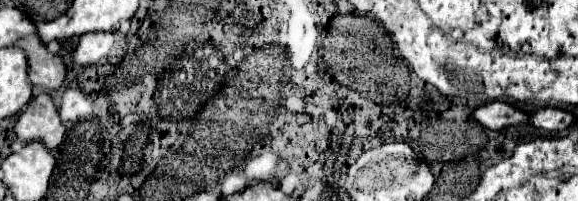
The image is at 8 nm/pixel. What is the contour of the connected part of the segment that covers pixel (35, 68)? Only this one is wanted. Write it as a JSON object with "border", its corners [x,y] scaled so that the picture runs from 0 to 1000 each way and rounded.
{"border":[[[67,174],[40,184],[29,234],[47,264],[50,294],[50,403],[78,443],[102,443],[116,383],[116,323],[106,274],[88,274]]]}

